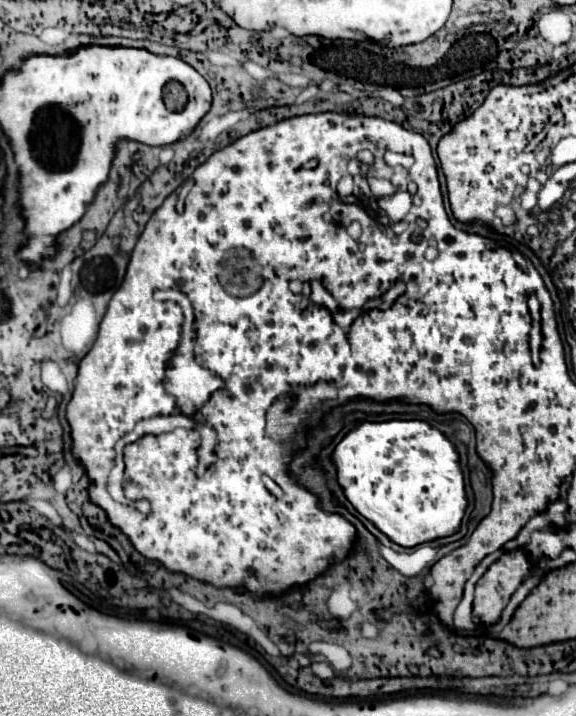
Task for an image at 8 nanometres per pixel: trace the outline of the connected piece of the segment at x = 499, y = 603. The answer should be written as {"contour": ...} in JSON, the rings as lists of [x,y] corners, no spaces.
{"contour":[[[522,550],[504,554],[494,562],[476,584],[474,620],[484,624],[498,622],[502,608],[508,604],[508,598],[516,592],[528,570],[530,562],[524,558]]]}

